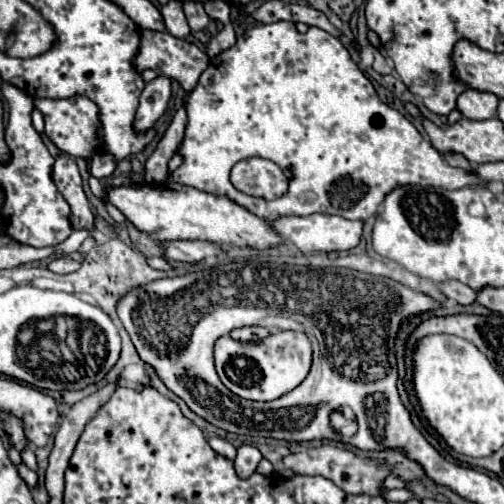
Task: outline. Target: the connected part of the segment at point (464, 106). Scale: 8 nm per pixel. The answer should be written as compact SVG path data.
M467 89L457 99L457 109L463 113L463 117L477 119L477 121L495 117L497 105L499 105L497 95L487 93L487 91L477 91L477 89Z

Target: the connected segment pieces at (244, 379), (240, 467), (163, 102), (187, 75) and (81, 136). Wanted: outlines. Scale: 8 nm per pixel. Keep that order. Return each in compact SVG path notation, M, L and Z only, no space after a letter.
M279 331L259 343L239 343L225 335L215 343L215 369L221 383L235 395L251 401L273 401L307 377L311 369L311 341L297 331Z
M243 445L243 447L237 449L237 457L235 457L233 463L235 463L237 475L239 475L241 479L247 479L249 475L255 473L259 461L261 461L259 449L253 447L253 445Z
M165 75L149 81L141 93L141 103L135 117L135 129L147 131L163 115L171 99L171 81Z
M144 30L141 32L141 49L135 57L135 65L139 71L145 71L145 69L157 69L159 71L159 65L165 63L165 75L169 79L175 79L181 83L181 87L185 91L191 91L195 85L197 85L197 79L199 75L205 71L205 67L209 65L209 57L207 53L203 53L197 45L189 43L189 41L183 41L183 39L177 39L173 35L167 32L158 32L152 30Z
M77 95L75 99L35 99L35 107L43 113L47 137L71 157L91 157L99 149L99 113L91 99Z

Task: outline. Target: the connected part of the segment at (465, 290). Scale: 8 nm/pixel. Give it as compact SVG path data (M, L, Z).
M455 279L439 283L439 289L443 295L447 295L449 299L455 299L461 305L471 305L475 301L475 291L467 285L463 285L461 281L455 281Z

